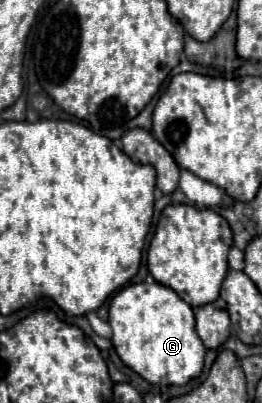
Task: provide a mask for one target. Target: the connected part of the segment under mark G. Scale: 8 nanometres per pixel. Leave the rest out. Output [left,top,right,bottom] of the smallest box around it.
[109,282,205,384]

